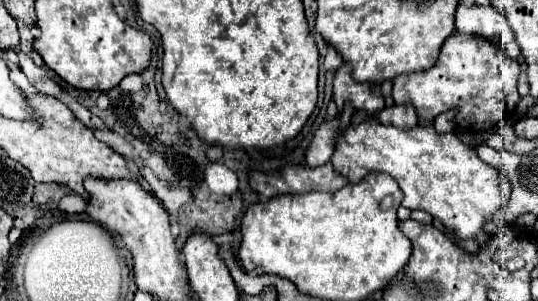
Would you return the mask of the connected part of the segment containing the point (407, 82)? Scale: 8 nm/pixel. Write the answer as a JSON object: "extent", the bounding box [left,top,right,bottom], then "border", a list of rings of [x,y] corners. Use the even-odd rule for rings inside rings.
{"extent":[393,33,519,133],"border":[[[455,33],[445,41],[437,63],[429,71],[395,77],[393,99],[395,105],[411,103],[417,117],[429,121],[453,107],[459,107],[457,125],[469,133],[479,133],[504,125],[511,118],[515,105],[519,103],[517,79],[519,63],[511,59],[503,47],[491,45],[487,39],[477,35]]]}

